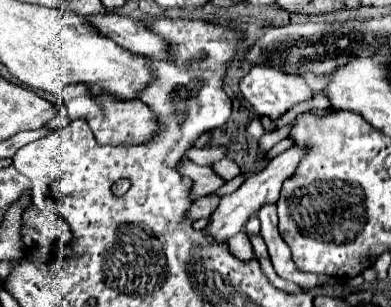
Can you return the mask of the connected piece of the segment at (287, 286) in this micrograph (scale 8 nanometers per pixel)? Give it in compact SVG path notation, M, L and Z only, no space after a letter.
M272 267L272 271L266 271L268 273L268 277L270 277L270 283L272 285L276 285L278 289L284 289L284 291L296 291L296 285L292 285L292 283L288 283L288 281L284 281L282 277L278 277L278 273L274 271L274 267Z

